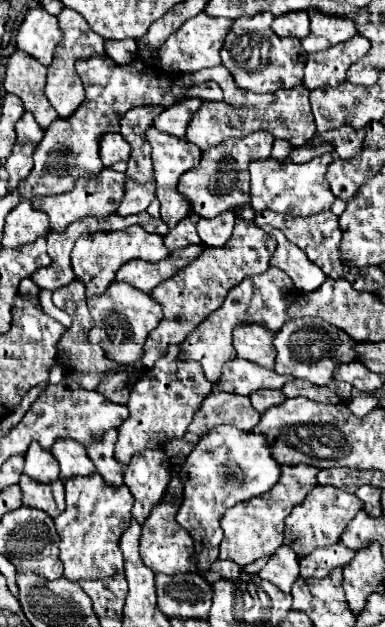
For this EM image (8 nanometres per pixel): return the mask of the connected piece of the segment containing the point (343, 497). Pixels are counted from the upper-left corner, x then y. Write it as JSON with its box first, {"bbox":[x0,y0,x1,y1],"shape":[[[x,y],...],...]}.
{"bbox":[284,486,362,558],"shape":[[[316,486],[302,504],[294,506],[284,526],[284,544],[288,544],[298,558],[308,556],[316,548],[326,548],[328,544],[340,542],[346,524],[362,510],[362,500],[356,494],[344,492],[332,486]]]}

